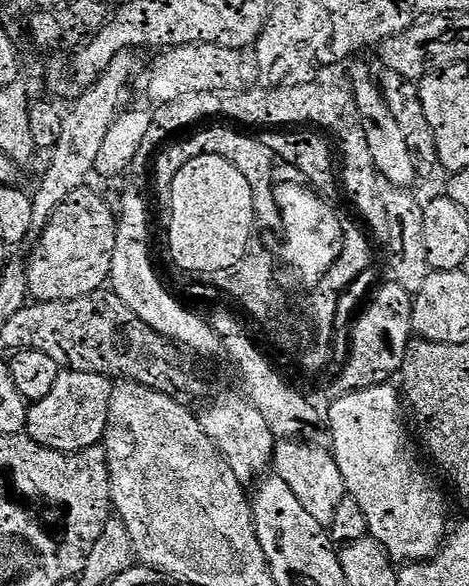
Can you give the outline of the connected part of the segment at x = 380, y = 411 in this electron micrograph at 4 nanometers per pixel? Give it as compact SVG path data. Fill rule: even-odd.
M386 384L352 392L327 406L327 424L329 420L329 434L333 437L331 453L348 497L359 500L359 508L367 516L368 537L374 538L398 563L416 564L432 558L446 541L445 498L433 487L428 472L417 459L417 450L401 419L402 395L391 387Z

